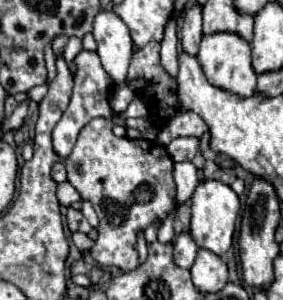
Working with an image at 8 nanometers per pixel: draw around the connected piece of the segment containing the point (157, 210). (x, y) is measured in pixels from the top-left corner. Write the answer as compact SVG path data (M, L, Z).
M95 118L79 132L65 168L67 180L81 194L81 200L89 200L99 216L99 236L89 250L93 260L101 266L117 266L123 272L137 268L137 234L155 220L163 222L175 210L173 160L165 146L149 140L117 138L111 118Z

